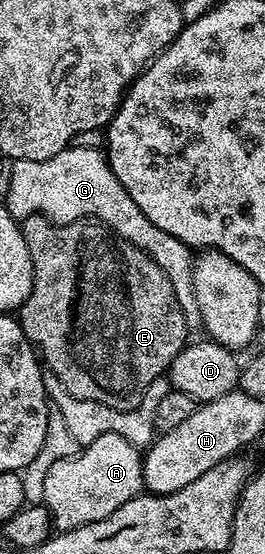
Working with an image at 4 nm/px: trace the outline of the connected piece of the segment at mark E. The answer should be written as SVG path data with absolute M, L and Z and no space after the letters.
M32 214L20 222L20 230L24 233L26 248L30 248L30 260L34 264L34 284L30 296L19 308L18 321L22 332L38 351L47 371L52 372L61 381L62 388L66 388L66 391L70 392L72 396L76 396L80 400L98 401L112 409L134 410L141 403L146 388L150 388L150 384L154 384L154 380L165 377L172 358L189 341L190 327L184 318L184 313L180 310L178 296L174 296L174 288L170 288L170 280L166 276L166 272L162 272L162 268L158 268L158 264L154 264L152 257L117 234L96 229L100 228L92 220L53 224L43 214Z

